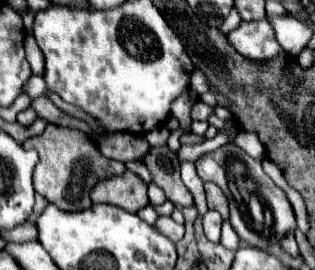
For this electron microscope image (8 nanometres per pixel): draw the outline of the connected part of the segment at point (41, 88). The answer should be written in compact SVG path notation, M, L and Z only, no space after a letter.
M33 75L31 79L29 79L29 83L25 85L25 93L29 95L29 97L43 97L43 95L47 95L49 93L49 87L47 87L47 83L45 83L45 79L43 77L37 77L37 75Z

